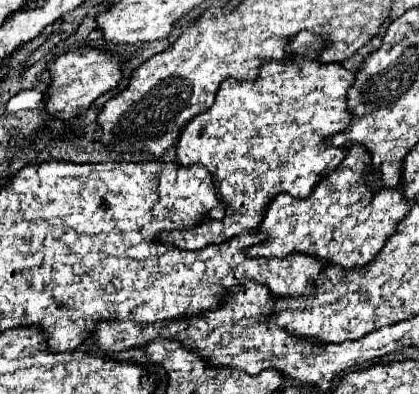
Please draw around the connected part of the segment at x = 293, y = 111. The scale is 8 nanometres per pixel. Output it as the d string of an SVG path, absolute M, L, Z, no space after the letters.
M300 35L292 39L292 57L288 61L264 61L260 65L260 73L256 81L236 81L224 79L216 93L214 105L194 117L184 131L180 133L180 141L176 145L176 161L184 161L184 166L204 165L212 181L216 185L220 203L224 205L224 219L214 221L204 217L204 221L196 223L192 229L176 229L168 233L160 233L158 241L164 245L174 245L182 251L202 249L210 243L222 243L240 233L252 231L258 227L260 217L272 197L278 193L288 193L292 197L308 197L314 185L330 171L334 171L346 149L326 147L324 139L332 137L346 129L350 113L346 107L346 89L354 81L354 73L344 69L340 63L318 63L316 49L320 39L306 39L302 43Z

